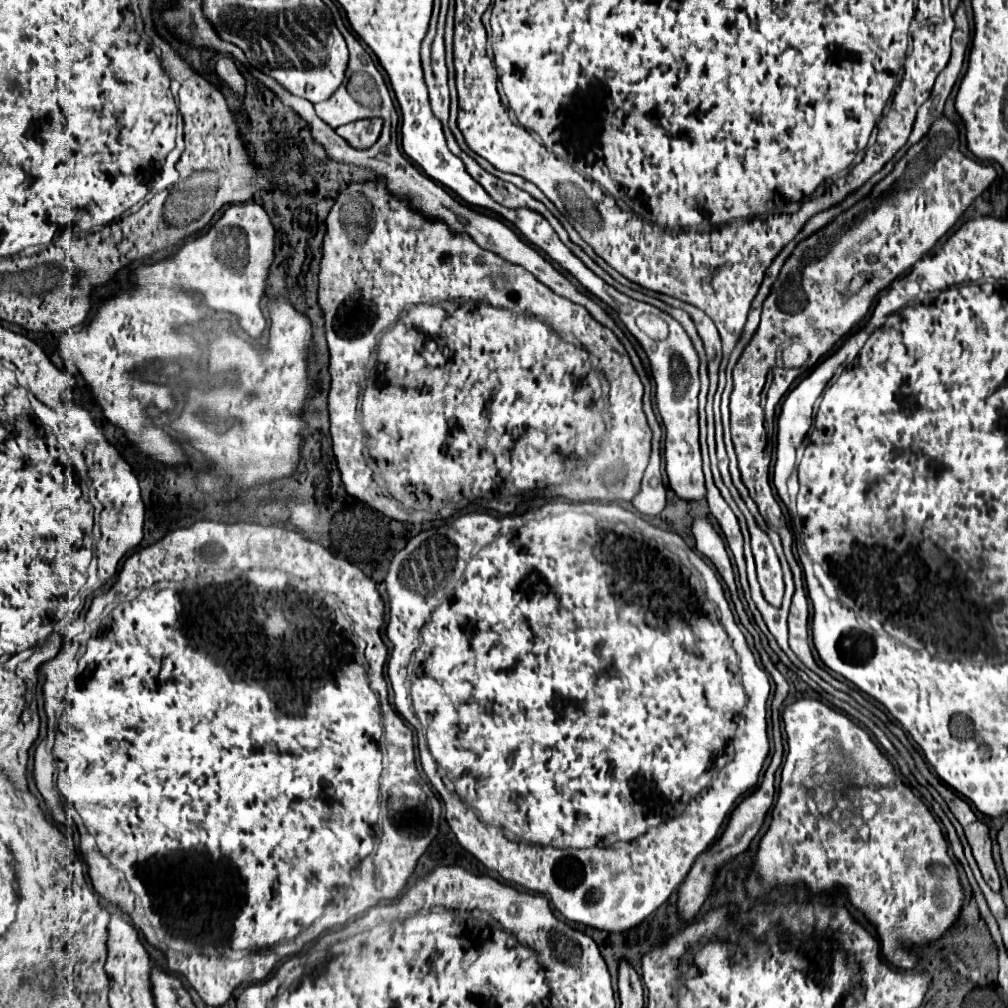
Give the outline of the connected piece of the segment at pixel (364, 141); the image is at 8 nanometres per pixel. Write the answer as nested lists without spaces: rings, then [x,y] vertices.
[[[368,118],[368,120],[356,120],[350,124],[344,124],[336,128],[336,132],[352,144],[352,148],[370,148],[382,130],[382,120],[380,118]]]

